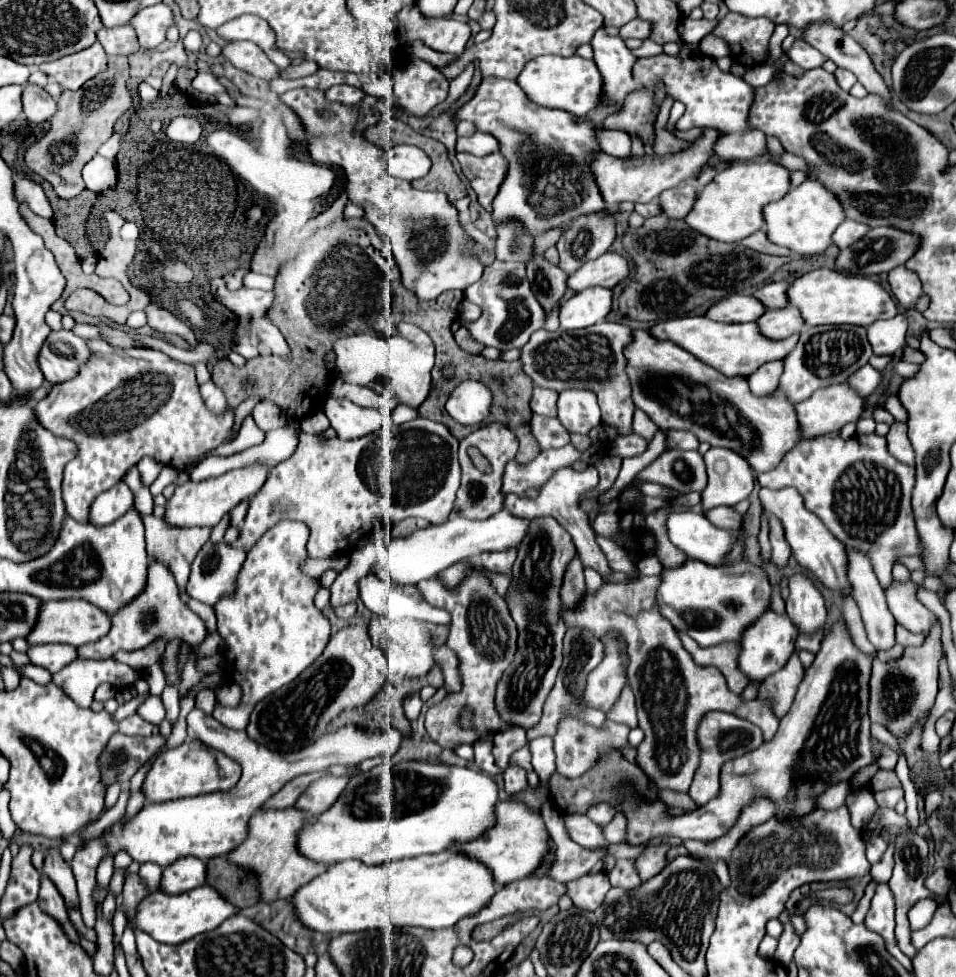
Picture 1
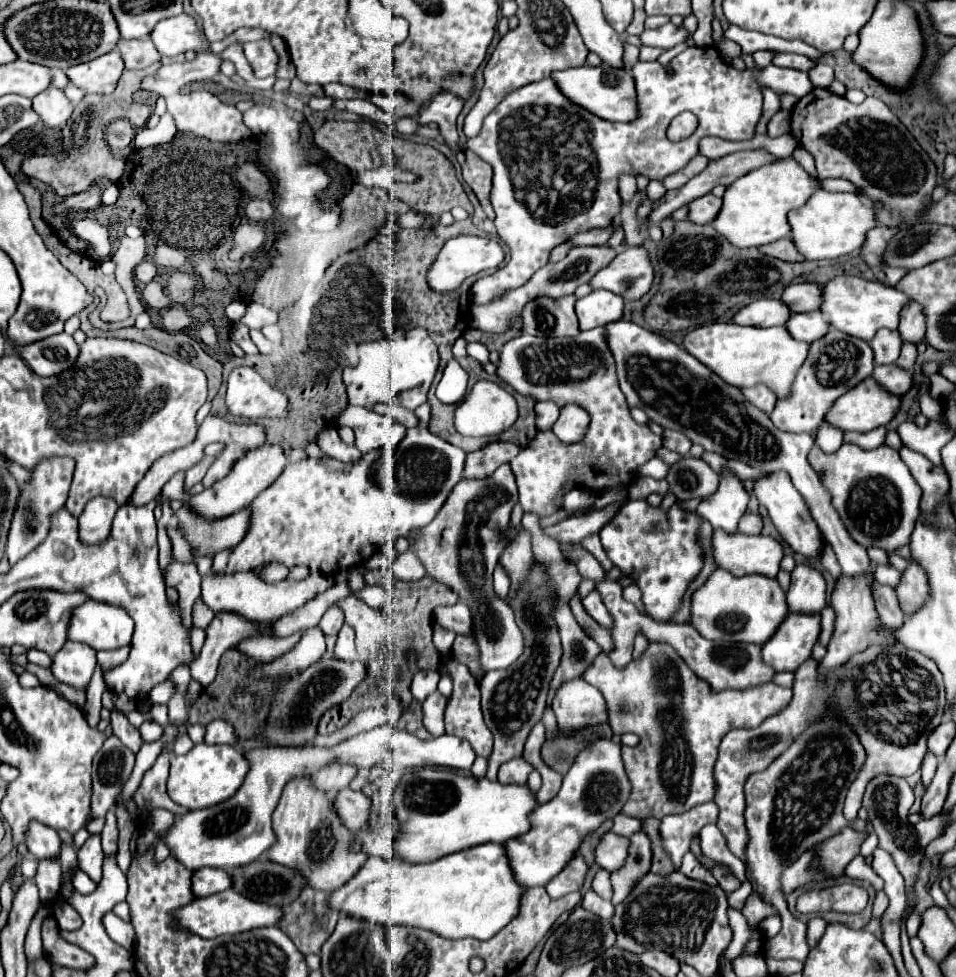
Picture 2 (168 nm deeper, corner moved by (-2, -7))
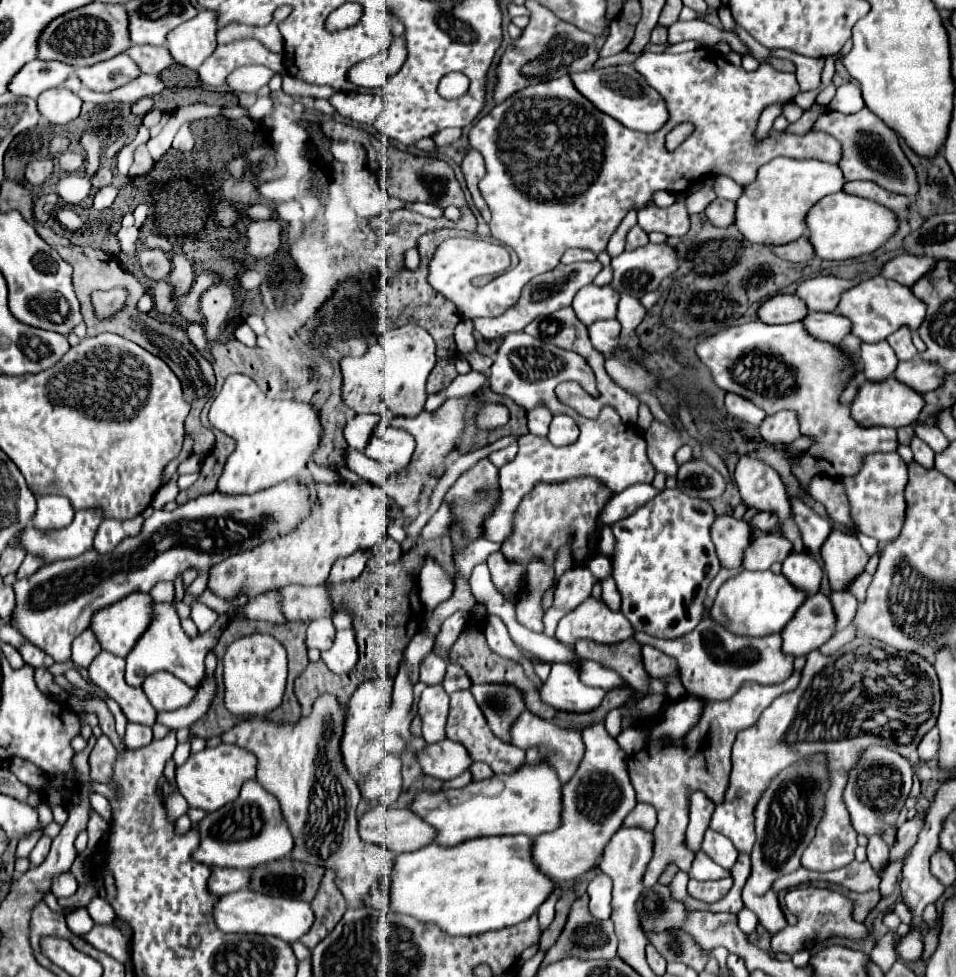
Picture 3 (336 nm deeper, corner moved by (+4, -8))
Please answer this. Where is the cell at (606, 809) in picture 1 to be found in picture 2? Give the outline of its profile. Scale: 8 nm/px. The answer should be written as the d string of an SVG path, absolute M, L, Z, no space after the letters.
M619 814L613 820L613 832L615 834L623 834L623 836L633 836L635 832L641 832L643 828L643 820L627 816L627 814Z

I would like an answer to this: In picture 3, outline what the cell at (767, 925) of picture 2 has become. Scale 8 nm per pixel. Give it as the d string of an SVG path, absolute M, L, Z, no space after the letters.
M743 909L737 917L739 917L739 927L741 927L741 931L743 931L745 935L755 933L755 929L757 929L757 925L759 925L757 915L753 915L749 909Z

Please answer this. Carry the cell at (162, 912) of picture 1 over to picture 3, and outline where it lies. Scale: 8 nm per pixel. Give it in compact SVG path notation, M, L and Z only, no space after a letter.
M241 889L229 895L219 897L213 907L213 919L219 931L223 933L259 933L259 935L275 935L287 943L297 941L303 933L309 931L313 923L313 911L305 901L293 899L277 899L269 895L261 895L249 889Z

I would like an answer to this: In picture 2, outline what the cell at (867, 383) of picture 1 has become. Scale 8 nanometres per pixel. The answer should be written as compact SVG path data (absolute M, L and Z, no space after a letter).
M897 364L875 366L873 378L879 378L879 382L883 382L883 386L887 386L887 390L893 394L905 394L913 386L913 374L905 368L899 368Z

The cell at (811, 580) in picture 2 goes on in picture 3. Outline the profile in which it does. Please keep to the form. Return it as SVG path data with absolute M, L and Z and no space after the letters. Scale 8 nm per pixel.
M793 553L783 561L783 575L799 587L799 591L807 591L807 595L815 595L821 585L823 571L813 555L809 553Z

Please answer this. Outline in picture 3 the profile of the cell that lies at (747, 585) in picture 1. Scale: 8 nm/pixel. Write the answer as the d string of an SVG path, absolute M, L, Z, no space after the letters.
M741 571L737 577L731 577L721 585L709 615L735 635L761 637L779 633L793 619L803 601L805 593L797 591L783 575L771 571Z

